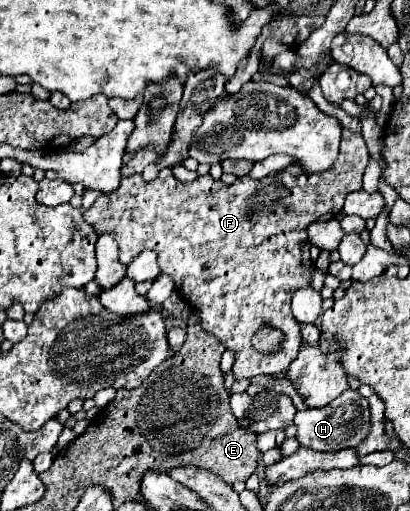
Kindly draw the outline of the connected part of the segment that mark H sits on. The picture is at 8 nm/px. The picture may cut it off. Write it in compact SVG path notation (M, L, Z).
M347 389L345 395L339 395L333 403L329 403L329 407L297 411L293 423L297 427L297 441L301 447L313 451L341 451L357 447L369 433L369 403L357 391Z

